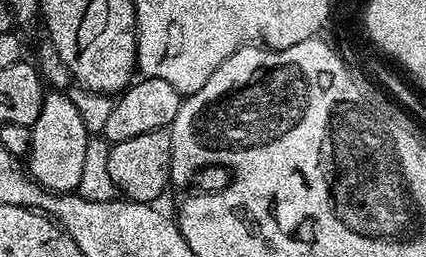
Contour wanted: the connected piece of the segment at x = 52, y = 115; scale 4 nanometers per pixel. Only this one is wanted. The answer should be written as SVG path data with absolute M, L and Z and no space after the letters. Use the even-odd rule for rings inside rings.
M48 91L35 123L30 125L31 142L25 153L26 171L40 188L56 194L71 194L81 182L89 143L87 124L79 108L63 92ZM31 171L31 173L29 172Z

